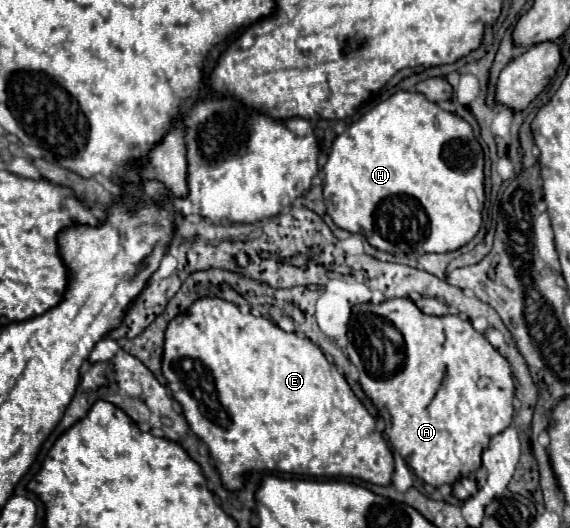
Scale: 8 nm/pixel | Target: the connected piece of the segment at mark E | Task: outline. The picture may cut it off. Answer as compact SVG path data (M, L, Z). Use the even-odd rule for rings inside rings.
M202 298L192 304L192 308L180 316L176 316L168 328L166 328L166 342L164 342L164 356L162 356L162 372L168 380L168 388L172 390L172 396L182 404L184 418L190 426L190 430L210 448L212 458L216 460L216 468L220 472L220 478L228 490L240 490L246 484L246 478L252 472L292 472L292 474L304 474L304 476L350 476L360 478L372 484L388 486L392 482L394 474L394 458L392 452L382 438L380 432L376 432L376 420L374 416L364 408L364 404L356 398L352 388L348 386L346 378L336 370L334 364L330 364L322 350L310 342L308 338L300 334L288 334L282 328L278 328L274 322L242 314L236 304L230 304L220 298Z

